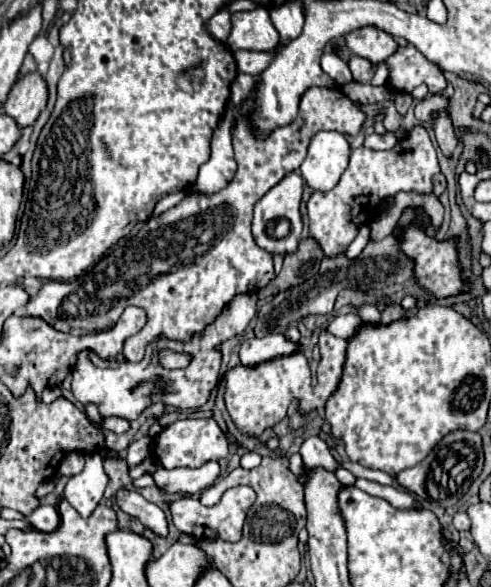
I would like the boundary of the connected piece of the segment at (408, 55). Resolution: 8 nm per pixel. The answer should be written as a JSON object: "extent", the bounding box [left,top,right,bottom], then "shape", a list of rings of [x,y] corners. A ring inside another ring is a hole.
{"extent":[385,45,447,95],"shape":[[[413,45],[397,47],[397,51],[385,63],[389,67],[387,85],[397,93],[411,93],[421,83],[429,87],[431,95],[441,93],[447,87],[447,79],[443,77],[441,69],[423,59]]]}

